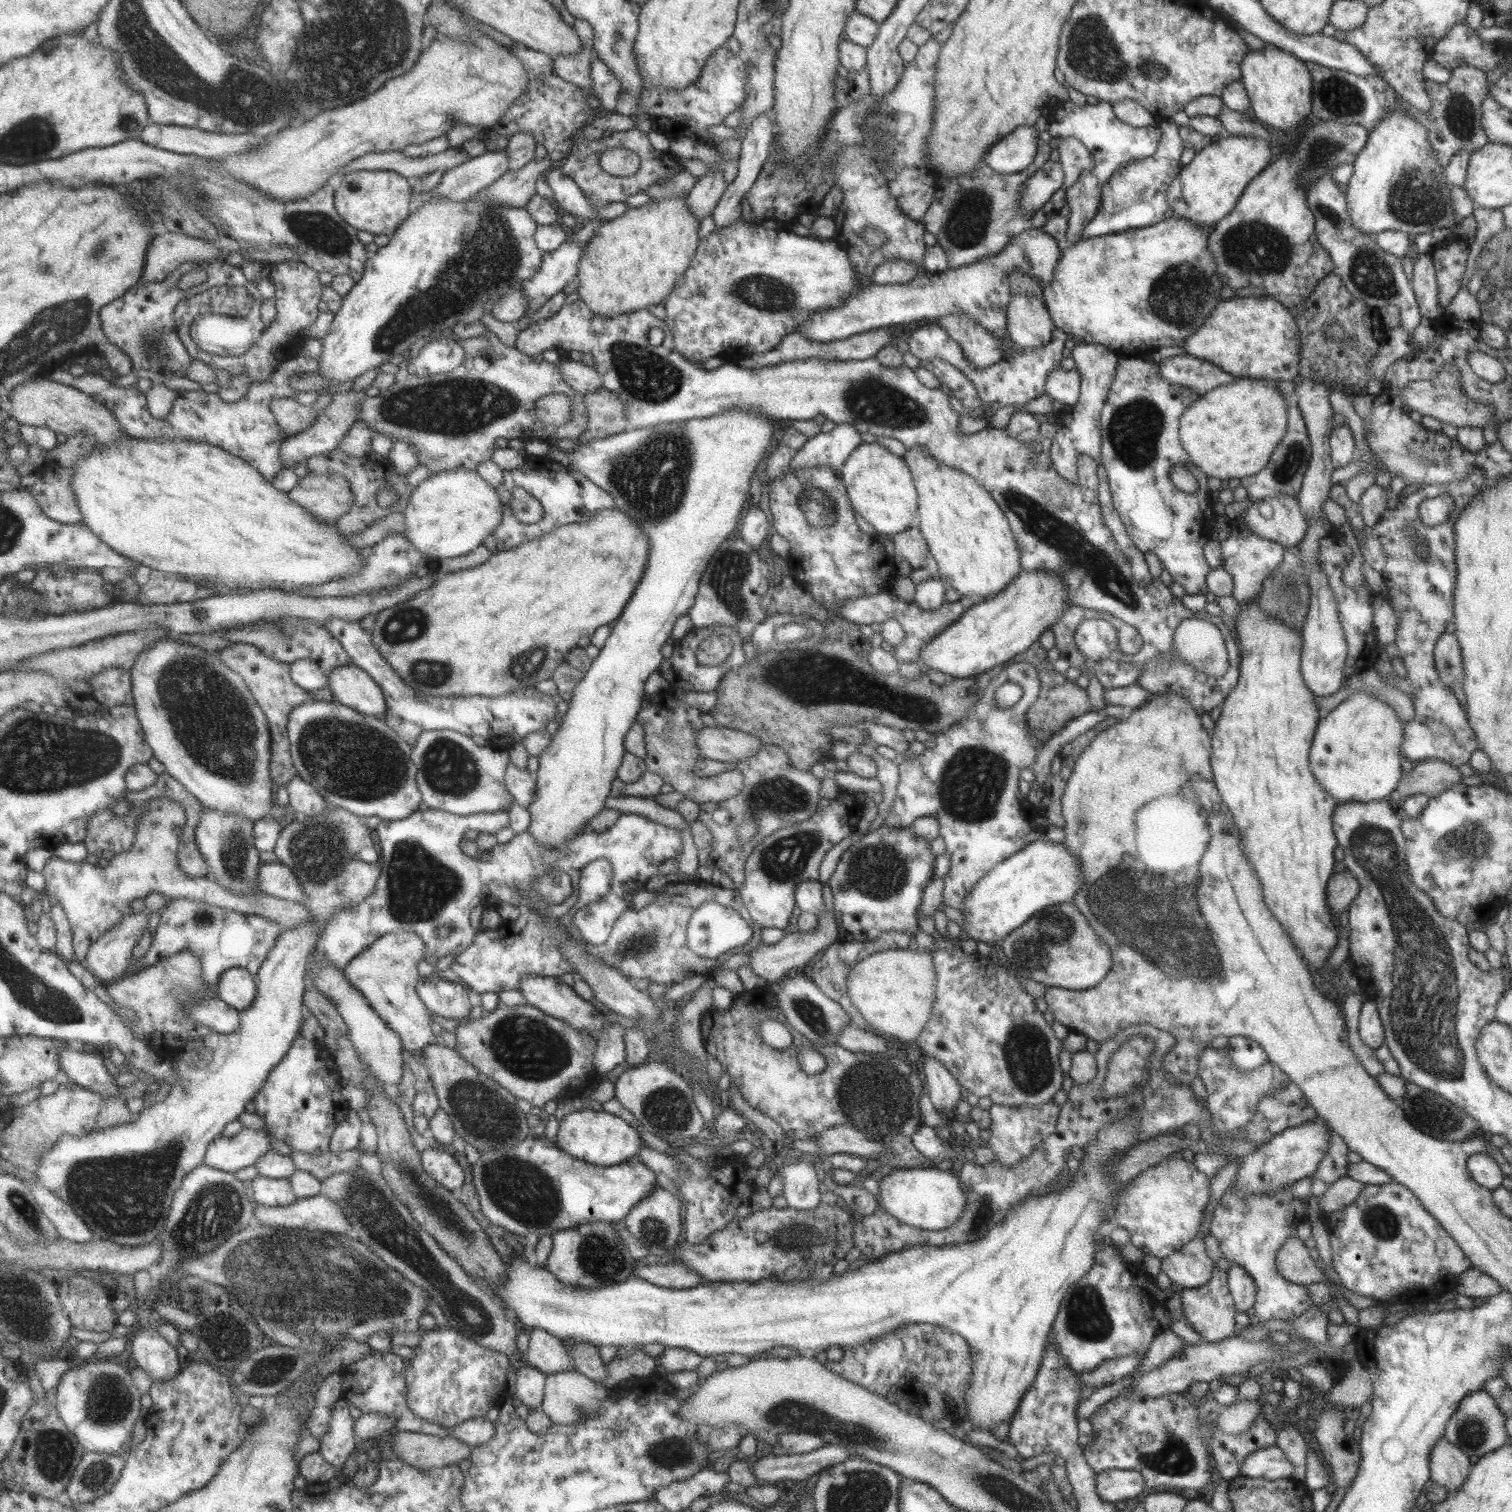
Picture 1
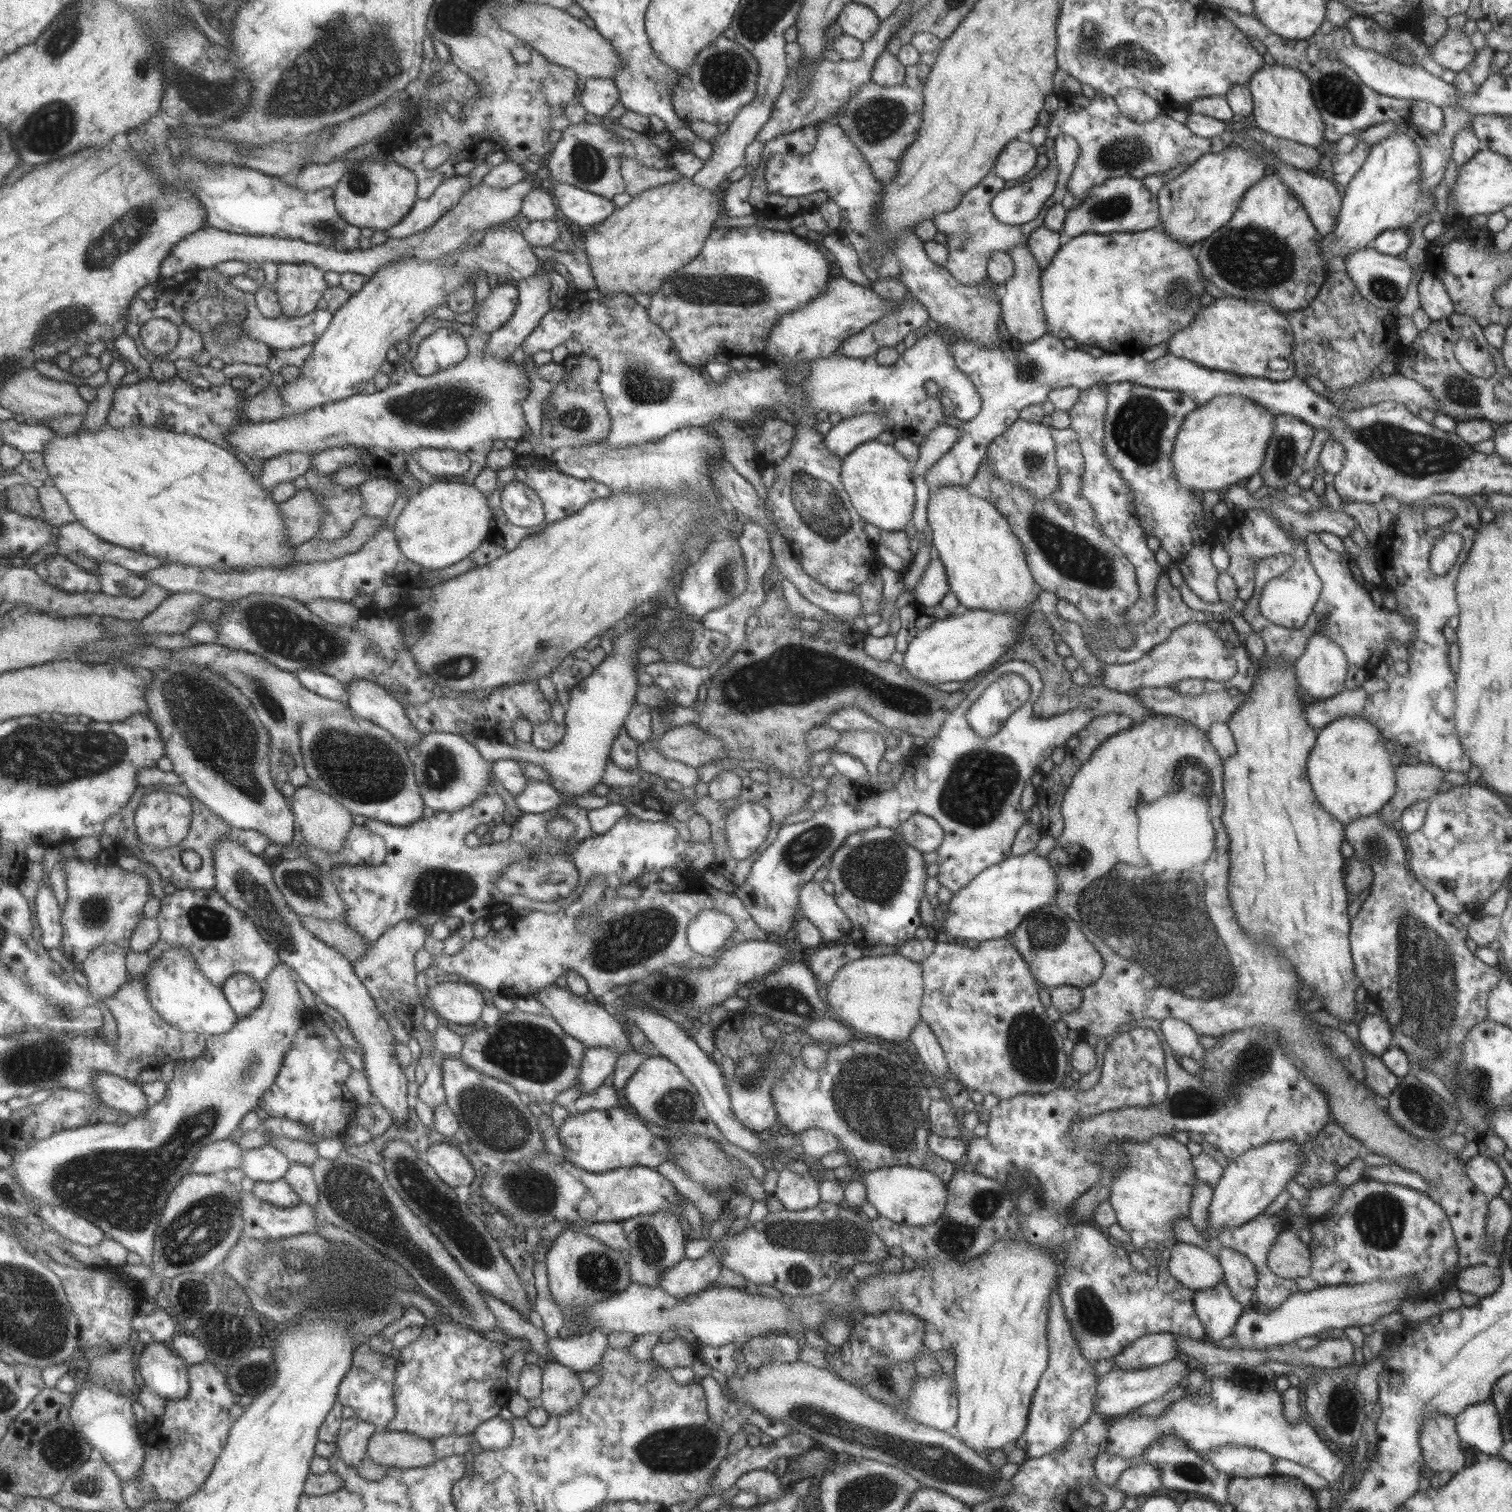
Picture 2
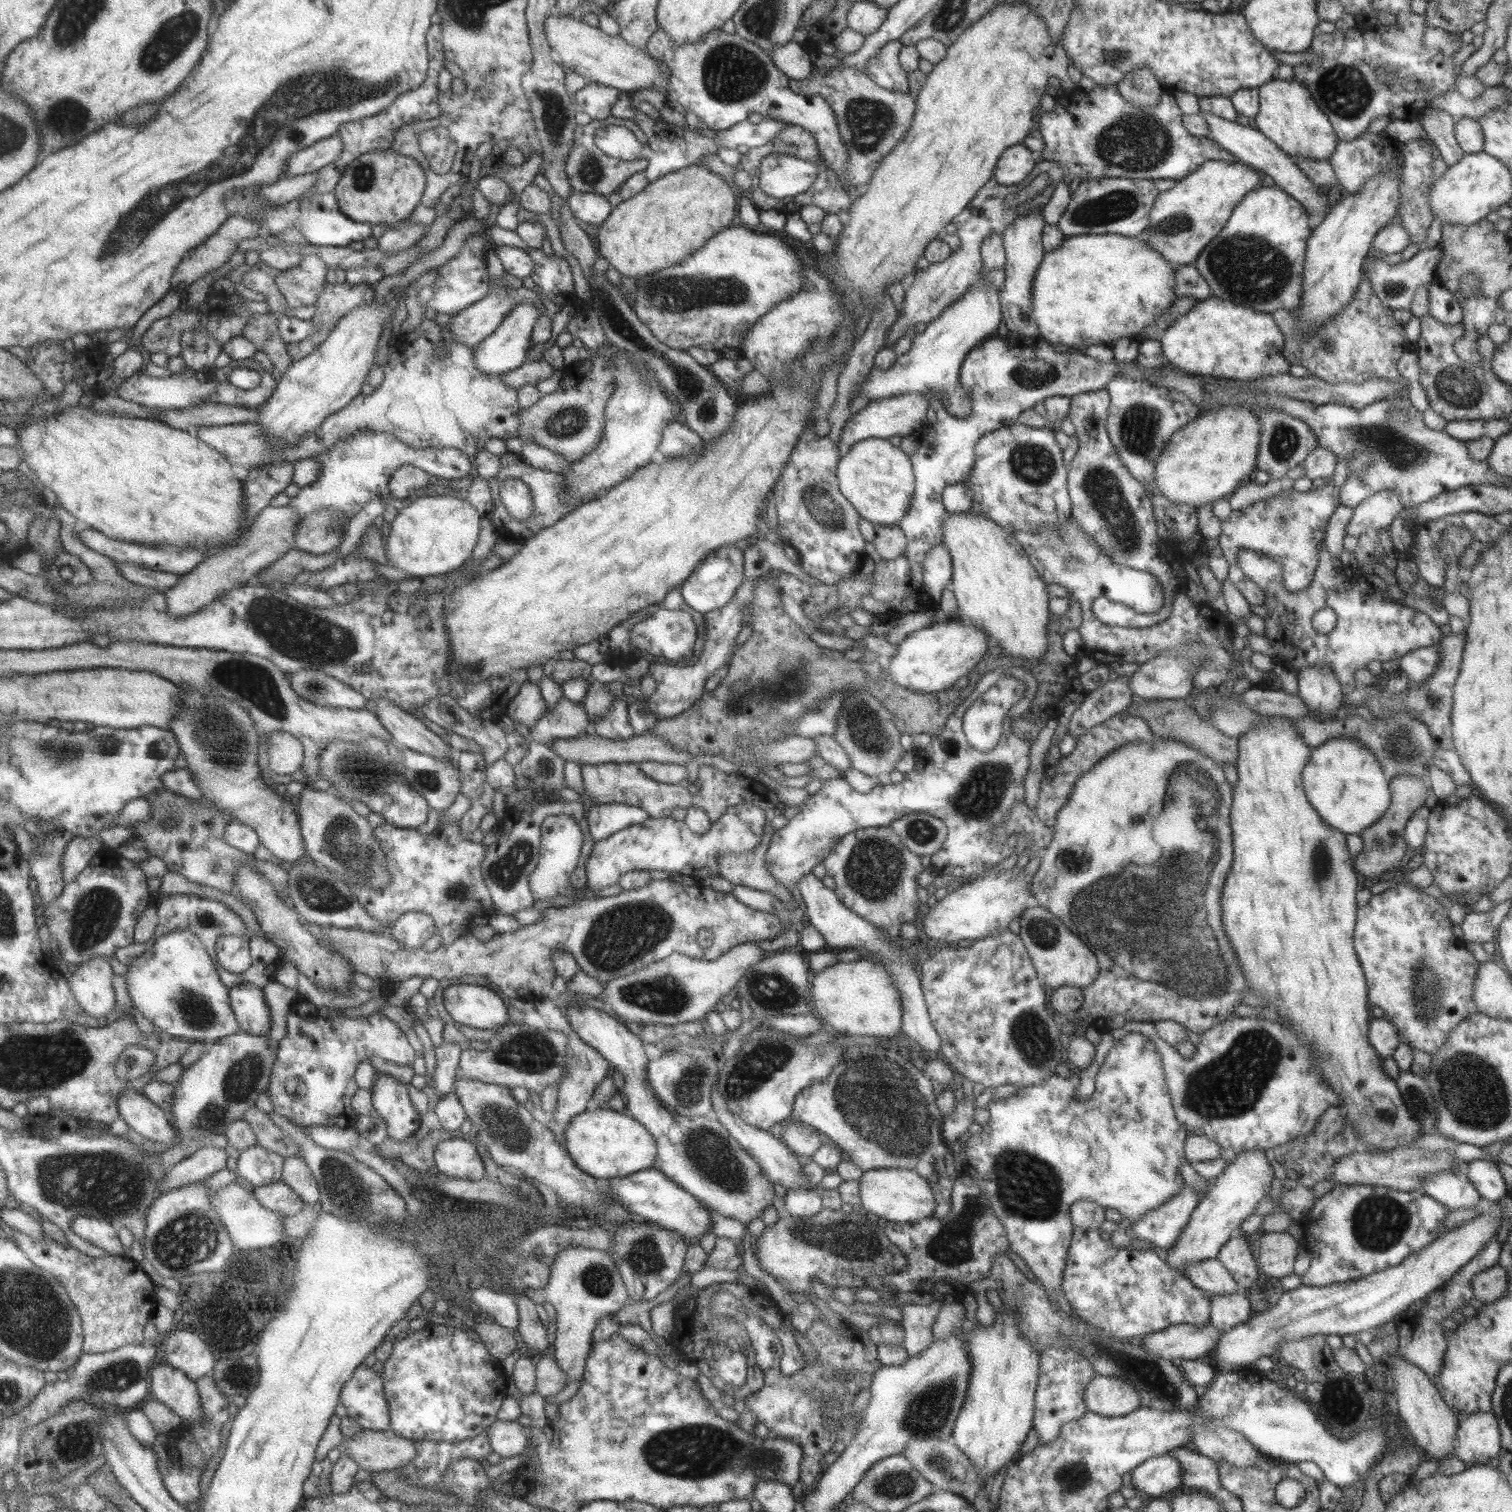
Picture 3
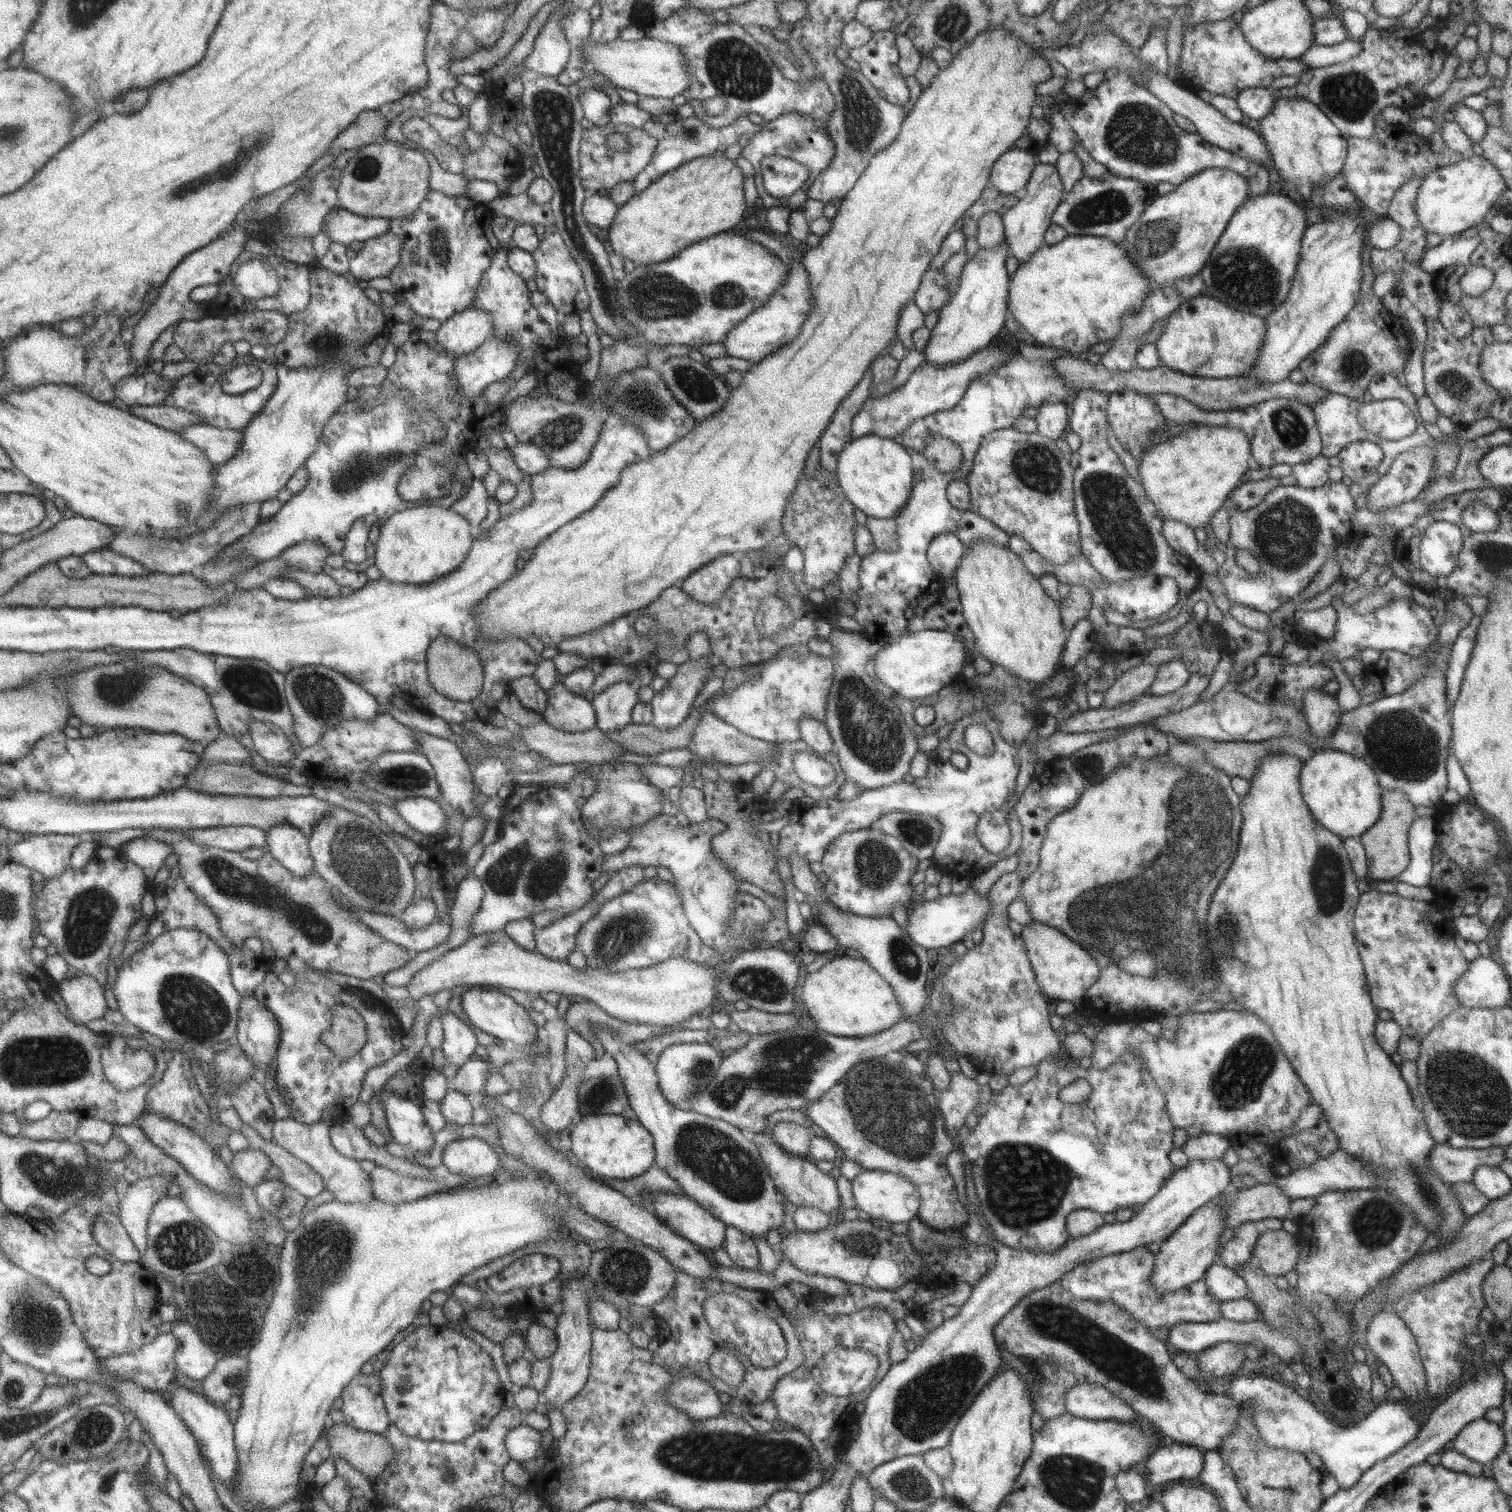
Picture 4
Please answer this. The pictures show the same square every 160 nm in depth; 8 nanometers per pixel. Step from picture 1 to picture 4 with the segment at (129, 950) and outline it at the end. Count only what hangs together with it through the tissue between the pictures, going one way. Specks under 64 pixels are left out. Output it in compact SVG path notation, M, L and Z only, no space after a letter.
M80 973L59 984L68 1013L76 1023L86 1025L89 1020L103 1018L109 1010L104 986L97 977Z

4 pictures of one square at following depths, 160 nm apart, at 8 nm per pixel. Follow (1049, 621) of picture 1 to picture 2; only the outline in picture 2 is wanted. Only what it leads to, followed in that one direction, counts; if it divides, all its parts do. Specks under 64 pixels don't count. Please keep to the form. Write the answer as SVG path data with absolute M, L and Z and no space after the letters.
M961 609L957 614L938 619L917 632L903 654L902 668L914 679L933 686L940 682L964 682L977 673L994 666L1019 638L1019 630L1028 617L1011 616L1005 612Z

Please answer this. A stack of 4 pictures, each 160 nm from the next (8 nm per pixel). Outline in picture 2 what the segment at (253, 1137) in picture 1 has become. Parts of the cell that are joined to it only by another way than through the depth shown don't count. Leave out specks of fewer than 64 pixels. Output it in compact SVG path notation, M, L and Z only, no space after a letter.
M231 1139L219 1140L205 1146L197 1155L191 1172L199 1174L213 1174L240 1168L247 1155L247 1148L239 1146Z

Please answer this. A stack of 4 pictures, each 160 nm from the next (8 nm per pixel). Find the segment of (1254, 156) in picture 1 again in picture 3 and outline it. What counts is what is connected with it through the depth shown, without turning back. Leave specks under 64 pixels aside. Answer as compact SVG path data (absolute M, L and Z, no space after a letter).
M1206 160L1197 170L1175 181L1173 188L1158 192L1149 211L1148 227L1133 240L1145 242L1153 252L1177 267L1193 264L1199 252L1226 225L1237 203L1259 184L1259 173L1244 163Z

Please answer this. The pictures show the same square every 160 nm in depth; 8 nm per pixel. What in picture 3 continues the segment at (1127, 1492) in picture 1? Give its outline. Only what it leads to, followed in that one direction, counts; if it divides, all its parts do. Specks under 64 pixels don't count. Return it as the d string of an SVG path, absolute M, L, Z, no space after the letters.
M1165 1453L1151 1456L1133 1468L1130 1484L1141 1494L1159 1497L1179 1486L1181 1471L1177 1461Z

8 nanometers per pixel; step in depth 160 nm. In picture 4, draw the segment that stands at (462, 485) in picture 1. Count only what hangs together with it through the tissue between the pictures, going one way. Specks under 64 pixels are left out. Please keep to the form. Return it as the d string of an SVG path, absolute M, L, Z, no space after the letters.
M439 505L411 507L383 521L375 548L375 566L381 576L399 584L431 584L452 573L464 562L474 542L475 530L468 520Z

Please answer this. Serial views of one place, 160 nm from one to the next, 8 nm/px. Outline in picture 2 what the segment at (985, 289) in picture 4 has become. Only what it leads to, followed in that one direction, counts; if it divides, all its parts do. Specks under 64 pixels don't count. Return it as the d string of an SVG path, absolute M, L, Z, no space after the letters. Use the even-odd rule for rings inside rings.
M595 290L579 291L569 298L569 302L562 308L549 310L539 321L539 324L520 342L521 350L526 355L535 352L550 351L565 340L576 340L582 346L582 353L597 359L600 368L598 388L606 404L610 422L610 431L603 442L609 447L630 447L651 442L661 438L681 427L698 427L716 418L728 418L743 427L750 428L751 420L757 414L769 416L775 414L777 406L785 406L787 410L794 410L798 402L808 404L813 411L824 410L827 413L837 412L842 419L859 414L882 414L884 416L884 430L893 438L909 438L918 445L923 444L924 438L932 428L944 423L948 414L959 420L972 419L979 411L981 397L976 392L970 378L963 374L955 365L948 344L956 337L953 332L938 328L929 333L904 350L898 359L890 366L877 364L873 358L849 358L837 353L826 357L799 363L792 371L786 366L763 364L756 371L736 373L729 371L728 375L718 383L705 377L701 368L692 367L680 360L675 352L671 339L650 321L646 308L639 305L631 296L614 294L600 296ZM926 381L937 385L938 394L930 395L923 387ZM939 396L947 396L952 402L952 409L948 413L939 403Z

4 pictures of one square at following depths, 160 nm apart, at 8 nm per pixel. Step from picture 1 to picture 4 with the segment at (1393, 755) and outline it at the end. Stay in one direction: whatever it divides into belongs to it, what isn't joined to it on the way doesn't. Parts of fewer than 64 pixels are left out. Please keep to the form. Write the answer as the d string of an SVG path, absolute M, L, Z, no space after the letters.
M1333 749L1315 750L1299 775L1300 793L1311 816L1342 839L1360 837L1375 824L1381 812L1381 793L1373 769L1360 758Z

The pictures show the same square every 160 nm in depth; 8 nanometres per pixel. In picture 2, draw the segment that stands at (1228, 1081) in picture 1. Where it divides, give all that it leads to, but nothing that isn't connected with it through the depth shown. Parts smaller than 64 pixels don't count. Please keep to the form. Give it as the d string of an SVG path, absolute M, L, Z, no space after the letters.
M1171 1017L1164 1018L1159 1024L1171 1051L1178 1057L1189 1056L1199 1068L1205 1067L1205 1049L1197 1041L1198 1034L1188 1024Z

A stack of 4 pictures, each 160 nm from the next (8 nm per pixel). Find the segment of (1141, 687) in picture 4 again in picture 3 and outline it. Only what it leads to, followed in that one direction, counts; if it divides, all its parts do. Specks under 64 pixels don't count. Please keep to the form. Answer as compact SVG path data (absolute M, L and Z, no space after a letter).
M1118 675L1116 679L1106 681L1100 688L1087 693L1086 697L1079 703L1079 706L1069 716L1067 734L1078 738L1081 734L1086 734L1092 726L1099 725L1114 714L1125 711L1131 699L1135 698L1129 690L1128 678L1129 676Z

